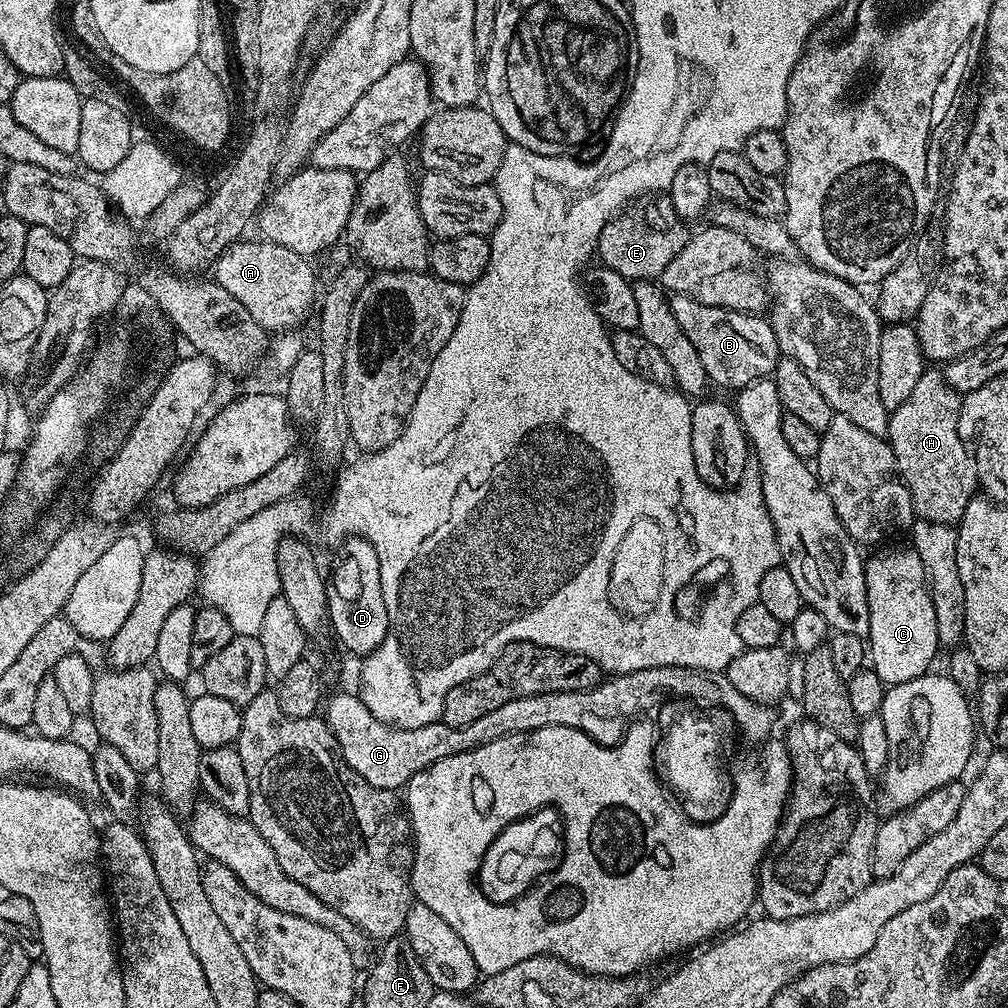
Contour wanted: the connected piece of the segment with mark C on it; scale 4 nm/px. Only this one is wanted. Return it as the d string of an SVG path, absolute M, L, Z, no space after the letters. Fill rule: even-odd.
M910 546L887 548L875 551L878 553L870 558L868 556L864 565L866 598L870 613L870 628L866 642L872 670L882 678L885 685L891 686L925 675L931 669L929 666L937 650L940 650L940 643L937 638L937 618L934 615L932 596L926 589L925 571L921 559ZM918 595L920 595L920 607L913 608L909 596Z

